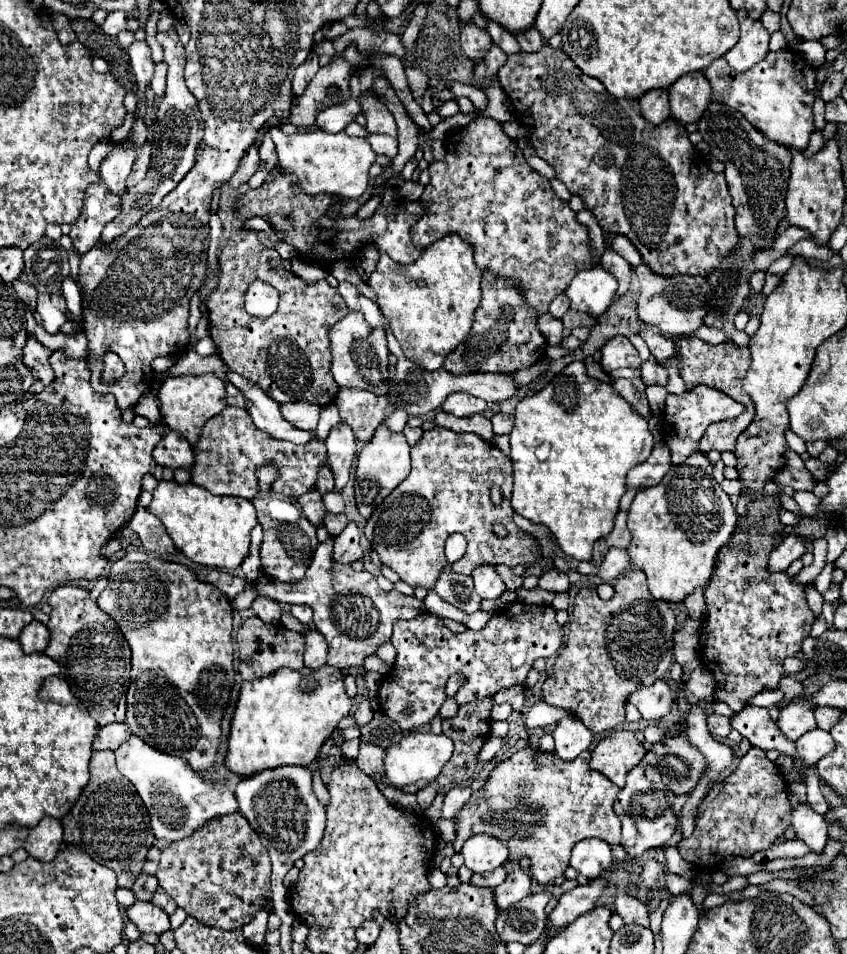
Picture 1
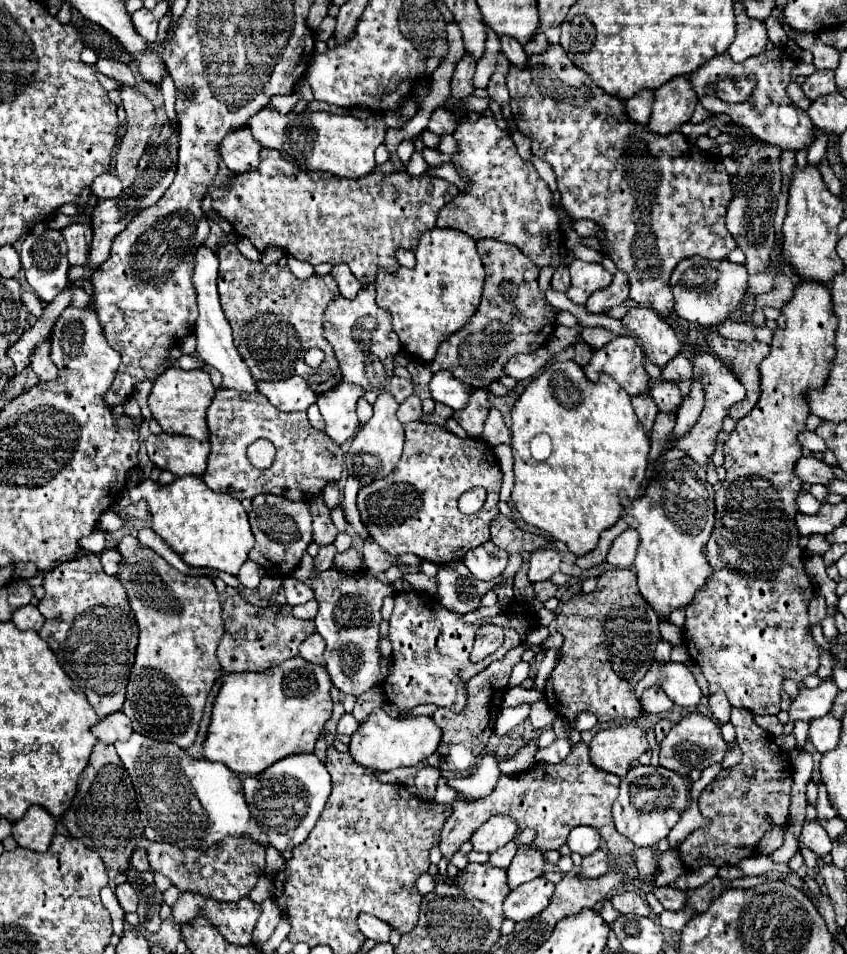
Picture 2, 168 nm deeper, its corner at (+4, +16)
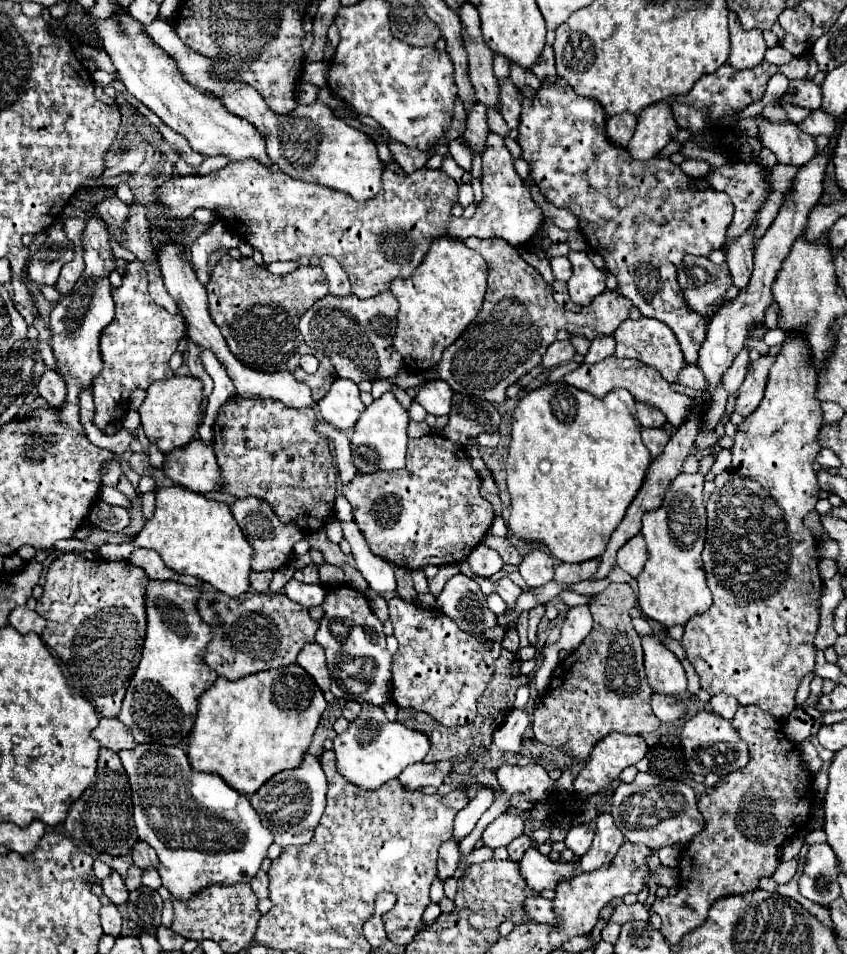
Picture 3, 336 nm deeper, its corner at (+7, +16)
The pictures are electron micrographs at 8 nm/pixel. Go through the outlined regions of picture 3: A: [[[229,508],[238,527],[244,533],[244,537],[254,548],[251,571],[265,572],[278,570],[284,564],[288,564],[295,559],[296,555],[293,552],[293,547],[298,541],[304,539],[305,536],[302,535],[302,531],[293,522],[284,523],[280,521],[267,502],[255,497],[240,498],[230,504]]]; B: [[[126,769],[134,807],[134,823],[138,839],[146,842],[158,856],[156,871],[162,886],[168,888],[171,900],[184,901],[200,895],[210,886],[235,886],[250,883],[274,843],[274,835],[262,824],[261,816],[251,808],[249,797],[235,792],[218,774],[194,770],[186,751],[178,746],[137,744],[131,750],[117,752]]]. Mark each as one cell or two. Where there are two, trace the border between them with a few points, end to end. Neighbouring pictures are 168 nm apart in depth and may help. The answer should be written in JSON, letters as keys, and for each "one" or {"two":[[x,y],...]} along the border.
{"A":"one","B":"one"}

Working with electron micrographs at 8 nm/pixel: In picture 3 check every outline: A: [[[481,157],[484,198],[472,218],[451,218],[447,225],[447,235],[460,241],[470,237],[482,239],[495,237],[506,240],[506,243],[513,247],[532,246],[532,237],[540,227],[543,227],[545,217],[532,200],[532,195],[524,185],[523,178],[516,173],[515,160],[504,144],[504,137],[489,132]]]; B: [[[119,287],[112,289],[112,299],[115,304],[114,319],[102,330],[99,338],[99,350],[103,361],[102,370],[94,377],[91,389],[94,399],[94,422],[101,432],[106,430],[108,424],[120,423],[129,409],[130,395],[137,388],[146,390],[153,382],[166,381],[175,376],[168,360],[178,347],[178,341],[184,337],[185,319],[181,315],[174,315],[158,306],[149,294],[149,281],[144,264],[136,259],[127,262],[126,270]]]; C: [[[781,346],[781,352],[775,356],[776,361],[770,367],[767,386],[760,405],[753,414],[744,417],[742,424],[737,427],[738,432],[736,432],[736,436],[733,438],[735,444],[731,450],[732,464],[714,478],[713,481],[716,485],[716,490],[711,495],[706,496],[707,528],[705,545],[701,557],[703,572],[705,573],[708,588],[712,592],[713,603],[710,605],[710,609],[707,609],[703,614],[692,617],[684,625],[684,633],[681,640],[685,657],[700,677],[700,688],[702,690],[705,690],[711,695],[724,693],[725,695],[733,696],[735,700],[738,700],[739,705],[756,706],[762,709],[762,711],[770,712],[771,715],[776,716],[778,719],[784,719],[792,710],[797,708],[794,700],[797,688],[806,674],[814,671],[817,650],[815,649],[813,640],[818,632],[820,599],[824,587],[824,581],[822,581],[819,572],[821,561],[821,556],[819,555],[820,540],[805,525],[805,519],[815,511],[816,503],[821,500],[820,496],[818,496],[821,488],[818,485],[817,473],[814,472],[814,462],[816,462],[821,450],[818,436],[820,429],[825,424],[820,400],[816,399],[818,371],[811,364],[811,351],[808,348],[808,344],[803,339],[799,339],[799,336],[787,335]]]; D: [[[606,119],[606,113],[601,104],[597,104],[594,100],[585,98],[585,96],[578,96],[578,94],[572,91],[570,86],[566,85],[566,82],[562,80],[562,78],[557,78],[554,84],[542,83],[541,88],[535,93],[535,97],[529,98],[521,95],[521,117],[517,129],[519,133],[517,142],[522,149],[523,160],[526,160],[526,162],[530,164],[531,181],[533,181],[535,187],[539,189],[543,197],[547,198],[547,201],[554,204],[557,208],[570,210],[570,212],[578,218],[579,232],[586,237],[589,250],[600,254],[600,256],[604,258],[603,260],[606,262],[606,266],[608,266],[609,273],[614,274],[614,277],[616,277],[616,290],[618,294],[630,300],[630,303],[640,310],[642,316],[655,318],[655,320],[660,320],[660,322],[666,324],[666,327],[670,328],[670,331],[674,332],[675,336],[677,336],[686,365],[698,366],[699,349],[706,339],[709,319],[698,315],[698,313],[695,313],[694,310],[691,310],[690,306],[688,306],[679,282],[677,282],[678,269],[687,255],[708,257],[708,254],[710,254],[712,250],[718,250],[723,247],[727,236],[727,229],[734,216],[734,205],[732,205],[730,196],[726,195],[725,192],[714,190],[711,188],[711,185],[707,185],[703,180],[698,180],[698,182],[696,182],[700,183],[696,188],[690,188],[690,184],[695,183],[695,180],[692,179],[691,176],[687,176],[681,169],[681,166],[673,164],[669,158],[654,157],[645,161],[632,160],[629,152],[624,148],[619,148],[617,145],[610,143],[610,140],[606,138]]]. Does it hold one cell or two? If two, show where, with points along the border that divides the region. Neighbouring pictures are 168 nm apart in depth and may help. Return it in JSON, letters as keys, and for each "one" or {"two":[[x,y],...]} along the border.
{"A":"one","B":"one","C":"one","D":"one"}

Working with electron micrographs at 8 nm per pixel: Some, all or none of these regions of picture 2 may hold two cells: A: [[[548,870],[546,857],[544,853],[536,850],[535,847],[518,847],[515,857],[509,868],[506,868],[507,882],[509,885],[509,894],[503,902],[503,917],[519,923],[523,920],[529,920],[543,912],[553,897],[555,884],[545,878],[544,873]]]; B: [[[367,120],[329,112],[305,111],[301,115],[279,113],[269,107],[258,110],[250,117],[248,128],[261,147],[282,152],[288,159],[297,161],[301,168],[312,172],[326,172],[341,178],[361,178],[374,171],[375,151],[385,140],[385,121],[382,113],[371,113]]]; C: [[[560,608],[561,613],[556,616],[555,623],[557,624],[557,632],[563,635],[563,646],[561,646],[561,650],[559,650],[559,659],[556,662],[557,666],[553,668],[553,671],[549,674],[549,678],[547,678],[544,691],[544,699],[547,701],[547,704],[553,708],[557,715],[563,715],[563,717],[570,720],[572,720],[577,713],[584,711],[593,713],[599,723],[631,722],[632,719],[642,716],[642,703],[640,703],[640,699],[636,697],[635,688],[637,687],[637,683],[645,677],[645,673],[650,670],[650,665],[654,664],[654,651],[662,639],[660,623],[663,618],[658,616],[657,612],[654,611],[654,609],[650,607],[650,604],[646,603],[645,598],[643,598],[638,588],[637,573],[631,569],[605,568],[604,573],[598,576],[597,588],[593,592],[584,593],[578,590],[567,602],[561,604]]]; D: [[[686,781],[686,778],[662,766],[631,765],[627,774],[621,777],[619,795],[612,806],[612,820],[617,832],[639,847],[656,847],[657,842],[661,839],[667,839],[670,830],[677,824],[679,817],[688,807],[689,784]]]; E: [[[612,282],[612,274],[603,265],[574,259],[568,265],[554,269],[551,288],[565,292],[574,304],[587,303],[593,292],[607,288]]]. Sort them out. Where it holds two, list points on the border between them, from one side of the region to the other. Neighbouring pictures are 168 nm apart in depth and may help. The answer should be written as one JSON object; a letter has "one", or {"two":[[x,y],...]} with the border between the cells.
{"A":{"two":[[542,876],[538,875],[510,890]]},"B":"one","C":"one","D":"one","E":{"two":[[568,265],[570,284],[566,289],[566,293]]}}

